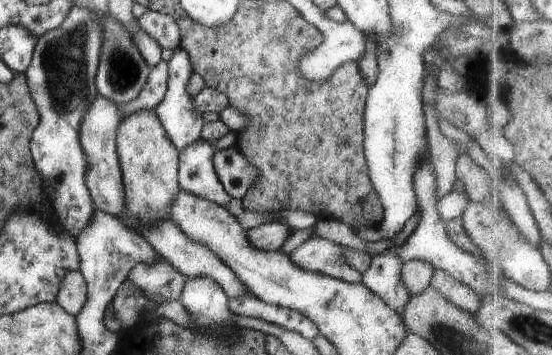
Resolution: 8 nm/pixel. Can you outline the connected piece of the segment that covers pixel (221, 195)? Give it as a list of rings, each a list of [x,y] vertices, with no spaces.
[[[204,139],[186,145],[178,153],[178,187],[186,193],[217,203],[224,209],[230,207],[228,213],[238,217],[244,213],[244,209],[241,209],[220,185],[212,163],[214,152],[211,143]]]

